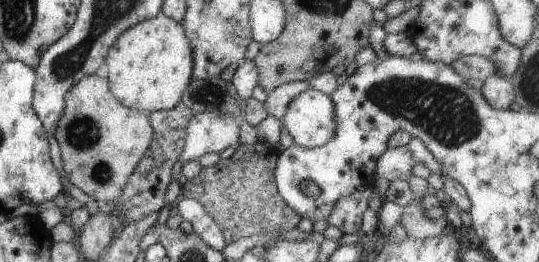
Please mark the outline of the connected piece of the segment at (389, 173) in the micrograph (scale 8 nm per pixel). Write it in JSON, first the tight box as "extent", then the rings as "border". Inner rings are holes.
{"extent":[374,145,415,182],"border":[[[406,145],[387,147],[377,158],[374,180],[382,177],[388,179],[389,182],[395,180],[406,181],[412,175],[410,168],[414,166],[415,161]]]}

